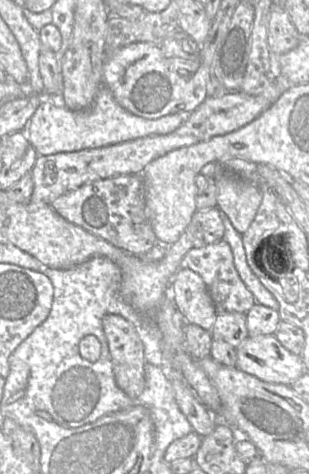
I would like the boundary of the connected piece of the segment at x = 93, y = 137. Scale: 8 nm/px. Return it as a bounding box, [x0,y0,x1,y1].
[28,85,183,155]

